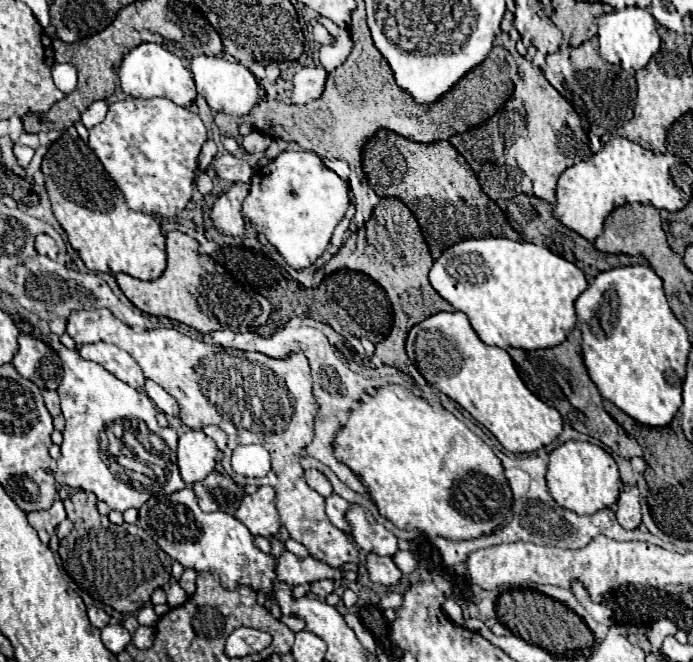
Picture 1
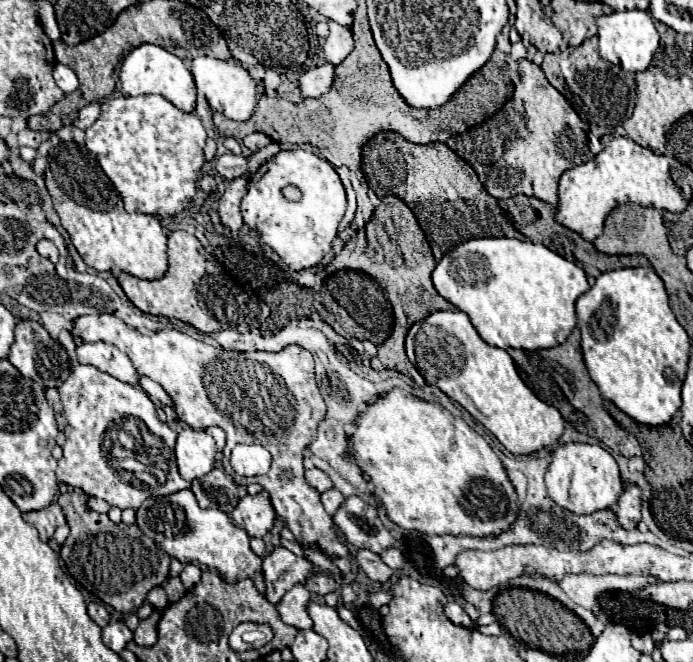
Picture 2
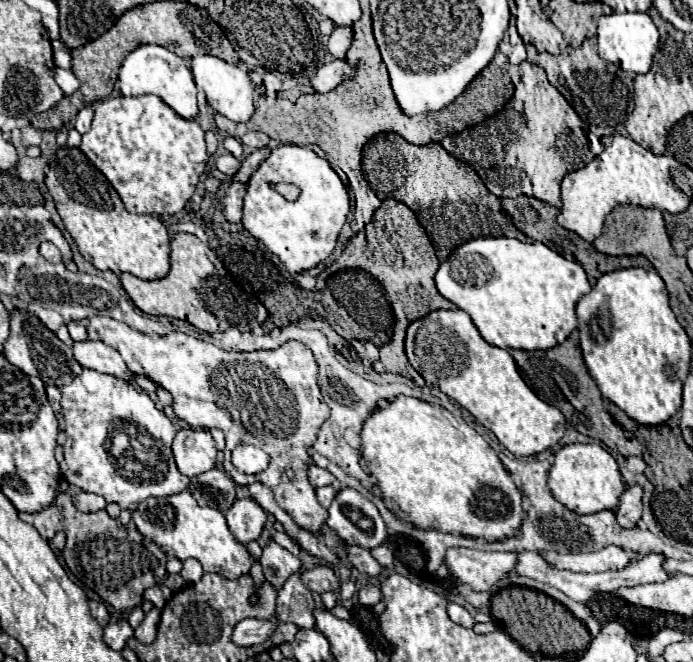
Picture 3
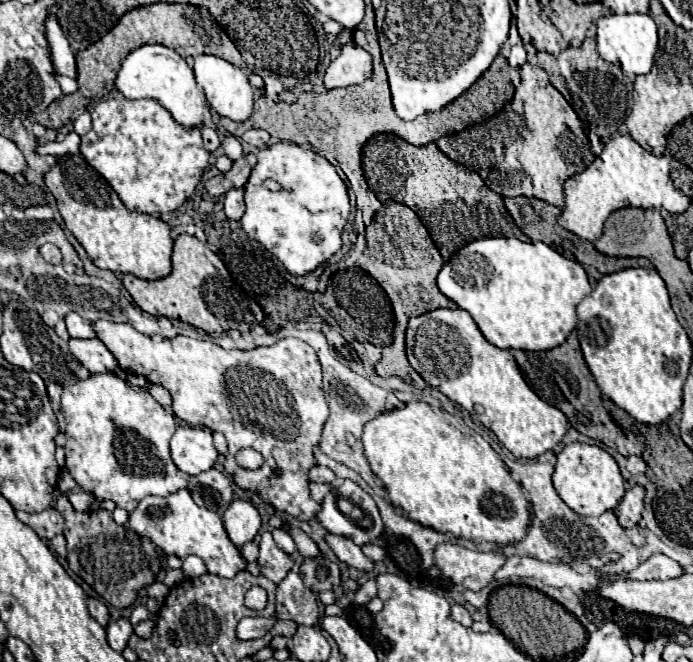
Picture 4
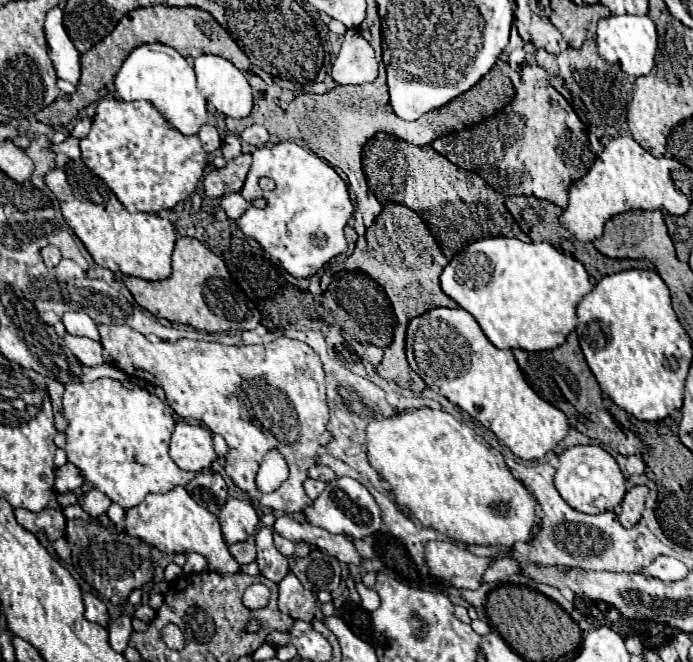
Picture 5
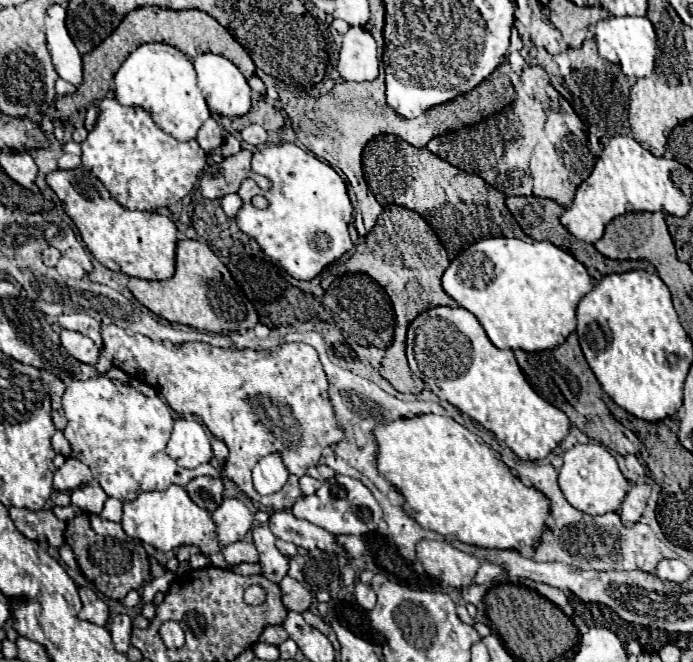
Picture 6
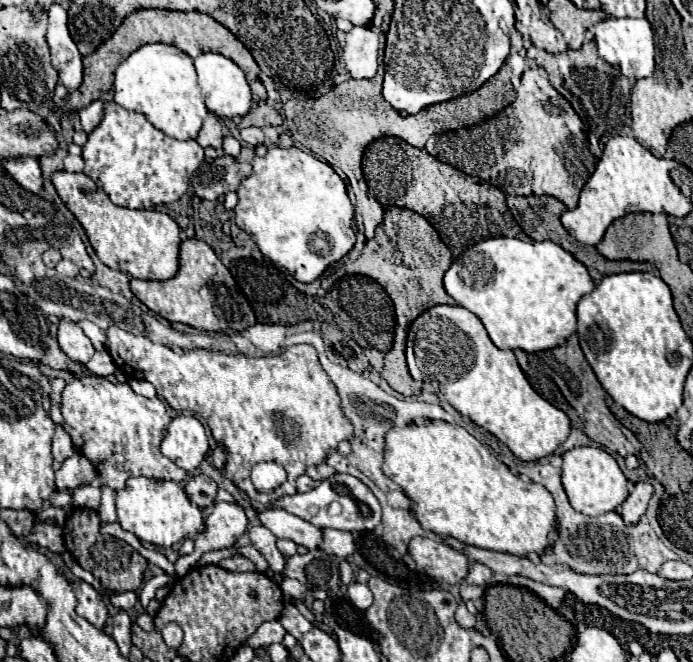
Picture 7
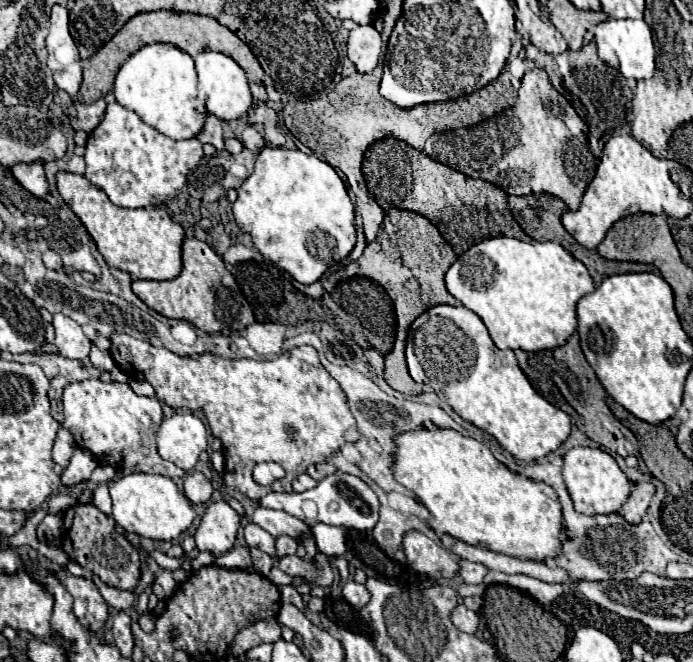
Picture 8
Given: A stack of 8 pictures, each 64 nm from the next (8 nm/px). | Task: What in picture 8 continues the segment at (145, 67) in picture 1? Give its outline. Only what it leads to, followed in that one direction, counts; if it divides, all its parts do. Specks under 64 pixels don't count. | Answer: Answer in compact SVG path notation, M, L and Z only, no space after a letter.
M150 44L132 54L116 74L114 94L118 104L136 112L148 126L172 140L200 134L206 122L206 106L198 100L197 73L190 54L172 44Z

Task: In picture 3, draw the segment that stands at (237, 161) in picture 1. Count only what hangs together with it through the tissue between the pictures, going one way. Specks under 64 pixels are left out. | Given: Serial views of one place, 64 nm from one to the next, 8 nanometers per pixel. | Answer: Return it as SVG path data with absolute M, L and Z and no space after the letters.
M224 154L224 156L220 156L220 158L216 160L216 168L218 168L222 174L232 176L232 174L240 168L240 160L234 158L232 154Z

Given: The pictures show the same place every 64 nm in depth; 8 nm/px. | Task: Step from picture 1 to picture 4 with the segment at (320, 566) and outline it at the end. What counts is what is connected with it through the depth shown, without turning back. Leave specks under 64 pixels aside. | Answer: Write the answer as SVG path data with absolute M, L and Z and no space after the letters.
M262 532L260 534L258 564L260 564L260 574L262 576L272 580L274 584L280 584L282 578L292 570L294 560L276 546L276 542L272 540L270 532Z

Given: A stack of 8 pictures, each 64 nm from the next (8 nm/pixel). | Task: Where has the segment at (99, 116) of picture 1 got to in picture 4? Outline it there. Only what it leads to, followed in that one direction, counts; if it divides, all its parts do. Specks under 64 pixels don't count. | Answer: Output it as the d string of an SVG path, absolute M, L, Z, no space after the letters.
M90 112L80 114L80 116L76 118L76 122L74 122L74 132L76 132L78 136L84 136L90 128L92 128L92 124L90 124Z

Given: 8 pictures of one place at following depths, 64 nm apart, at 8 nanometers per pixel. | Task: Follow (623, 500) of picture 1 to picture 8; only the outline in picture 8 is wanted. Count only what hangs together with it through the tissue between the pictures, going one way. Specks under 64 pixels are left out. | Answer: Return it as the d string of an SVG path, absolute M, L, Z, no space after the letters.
M650 482L636 484L628 502L620 510L620 516L630 524L640 524L642 516L648 510L648 504L650 504L652 496L654 496L654 484L650 484Z

